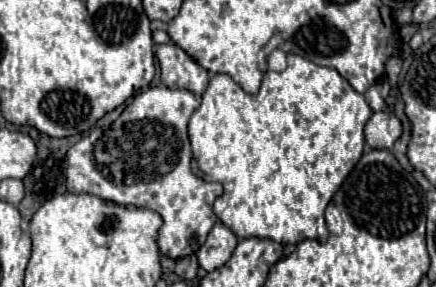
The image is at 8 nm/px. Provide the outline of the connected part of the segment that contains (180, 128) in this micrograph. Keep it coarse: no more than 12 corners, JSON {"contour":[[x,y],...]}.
{"contour":[[189,90],[139,92],[67,150],[67,190],[163,218],[195,254],[223,190],[191,172]]}

